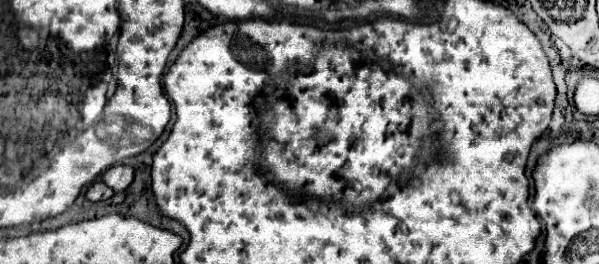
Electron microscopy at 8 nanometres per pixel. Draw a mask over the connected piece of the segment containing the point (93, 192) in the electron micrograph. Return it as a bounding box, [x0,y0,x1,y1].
[86,180,114,202]

